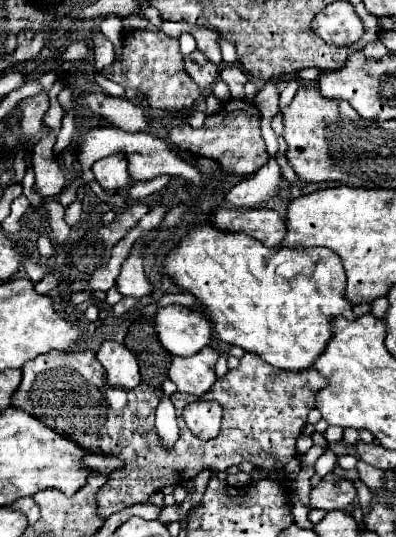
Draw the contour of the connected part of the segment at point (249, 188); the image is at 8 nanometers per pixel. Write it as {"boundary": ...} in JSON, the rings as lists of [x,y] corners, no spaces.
{"boundary":[[[275,160],[265,164],[255,174],[241,180],[241,186],[233,186],[229,190],[229,198],[233,206],[239,208],[263,208],[271,198],[281,192],[281,170]]]}

